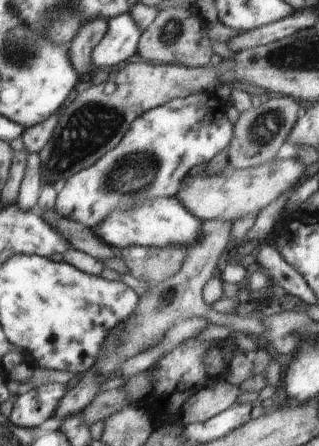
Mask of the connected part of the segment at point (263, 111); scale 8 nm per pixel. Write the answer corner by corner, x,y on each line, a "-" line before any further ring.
270,96
267,102
250,110
240,112
237,122
234,124
234,132
228,150
228,166
244,169
256,167
276,158
280,146
286,142
292,128
298,120
298,110
303,103
298,103
290,96

